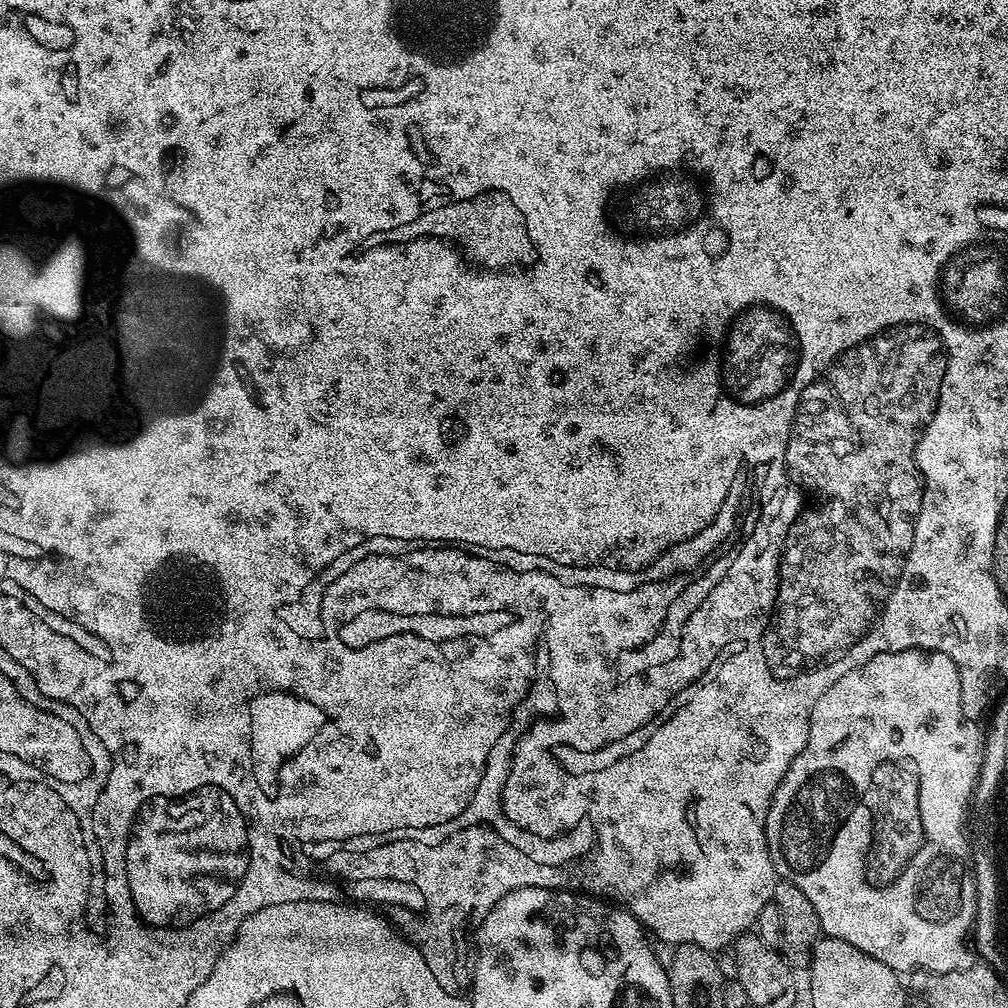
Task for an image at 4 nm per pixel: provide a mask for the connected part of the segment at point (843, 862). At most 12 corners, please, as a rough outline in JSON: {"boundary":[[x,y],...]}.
{"boundary":[[941,652],[840,672],[768,811],[825,937],[971,968],[986,736]]}

